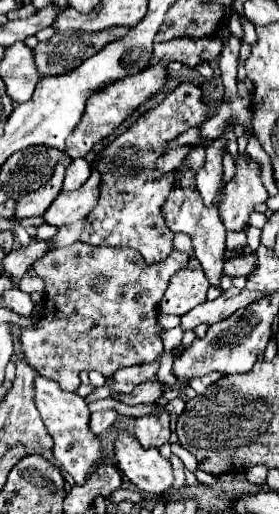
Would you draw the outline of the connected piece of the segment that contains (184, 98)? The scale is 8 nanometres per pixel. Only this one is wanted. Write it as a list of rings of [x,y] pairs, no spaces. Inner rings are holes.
[[[181,83],[177,85],[155,109],[143,113],[137,123],[133,123],[123,135],[115,137],[109,145],[103,147],[99,157],[93,161],[93,167],[101,173],[101,183],[99,183],[99,201],[97,207],[87,215],[83,233],[79,241],[89,243],[89,245],[113,245],[113,247],[131,247],[137,249],[147,263],[159,263],[167,259],[173,251],[173,231],[165,225],[163,219],[163,203],[167,201],[167,195],[175,189],[175,179],[177,171],[173,173],[161,173],[155,169],[155,161],[161,159],[167,153],[167,145],[177,139],[183,131],[191,127],[199,127],[207,117],[209,117],[211,107],[207,105],[201,89],[193,83]]]

